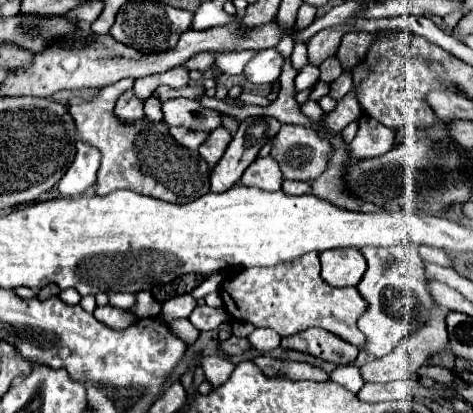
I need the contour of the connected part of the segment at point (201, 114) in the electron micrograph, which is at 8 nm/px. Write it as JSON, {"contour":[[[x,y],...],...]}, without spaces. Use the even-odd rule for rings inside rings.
{"contour":[[[168,99],[162,103],[162,115],[168,125],[184,125],[194,131],[214,131],[222,125],[218,111],[202,107],[192,99]]]}

